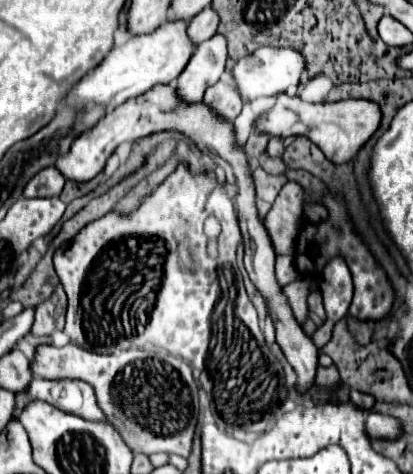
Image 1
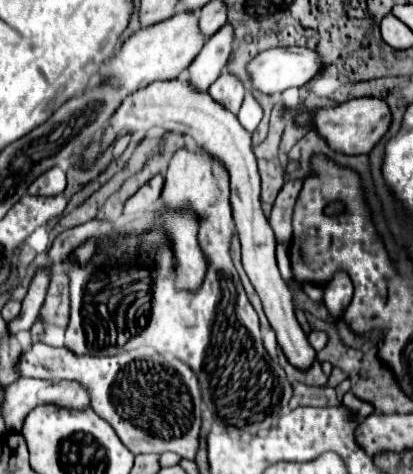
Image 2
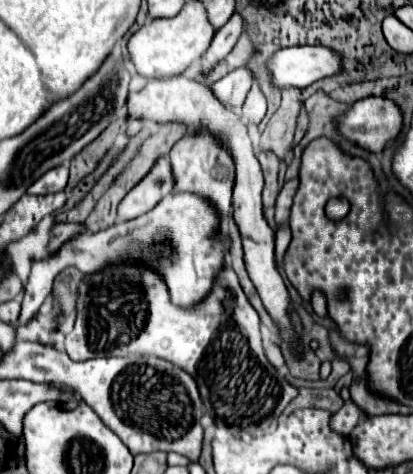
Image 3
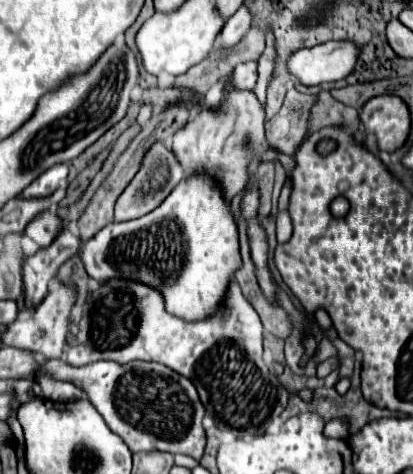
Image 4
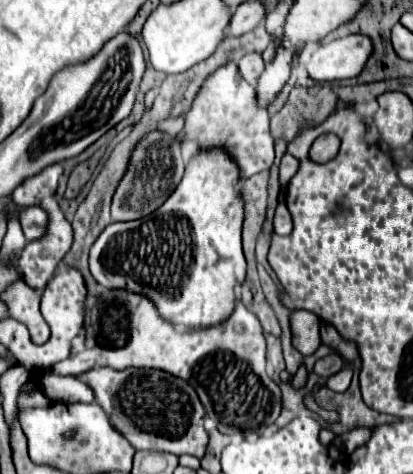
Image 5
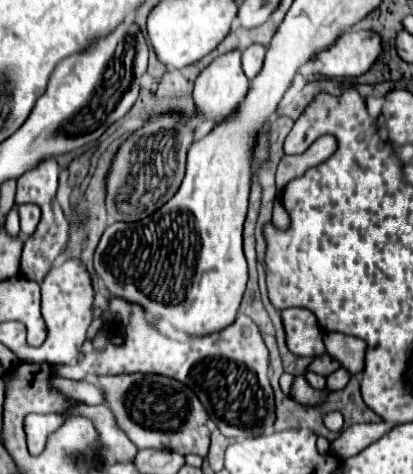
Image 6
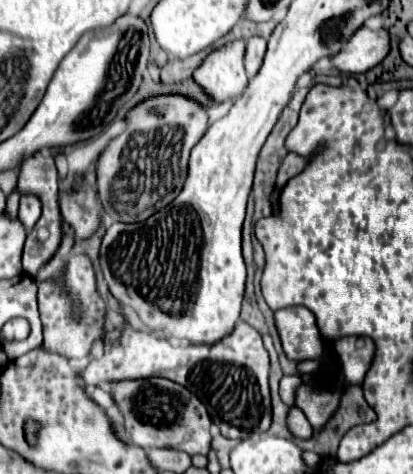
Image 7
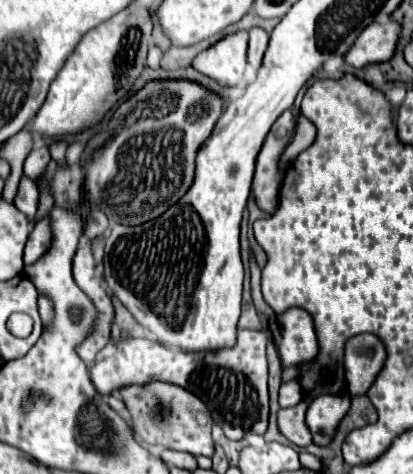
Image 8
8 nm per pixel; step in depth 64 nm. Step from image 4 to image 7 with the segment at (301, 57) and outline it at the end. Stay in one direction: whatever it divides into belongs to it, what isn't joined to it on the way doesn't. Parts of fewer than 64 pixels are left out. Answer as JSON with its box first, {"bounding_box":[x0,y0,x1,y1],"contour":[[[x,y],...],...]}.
{"bounding_box":[332,28,390,74],"contour":[[[358,28],[352,38],[346,42],[342,52],[332,56],[332,66],[344,74],[364,74],[376,64],[380,64],[390,48],[388,32]]]}

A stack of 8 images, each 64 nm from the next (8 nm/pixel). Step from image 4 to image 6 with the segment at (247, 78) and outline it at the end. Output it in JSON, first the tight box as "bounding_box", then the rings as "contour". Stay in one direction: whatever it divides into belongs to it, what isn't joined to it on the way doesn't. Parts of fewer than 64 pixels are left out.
{"bounding_box":[242,44,266,80],"contour":[[[252,44],[242,52],[242,70],[248,76],[248,80],[252,80],[260,72],[264,64],[264,54],[266,54],[266,48],[260,44]]]}

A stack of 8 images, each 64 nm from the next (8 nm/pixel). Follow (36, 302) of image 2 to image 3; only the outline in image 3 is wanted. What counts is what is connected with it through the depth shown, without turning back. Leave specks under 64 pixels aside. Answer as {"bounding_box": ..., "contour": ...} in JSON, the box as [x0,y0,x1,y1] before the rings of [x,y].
{"bounding_box":[16,194,226,326],"contour":[[[168,194],[150,212],[122,224],[114,224],[102,232],[84,232],[80,238],[64,244],[56,254],[46,260],[34,260],[28,284],[24,288],[22,312],[16,326],[28,324],[42,308],[52,292],[52,282],[68,266],[78,268],[84,274],[102,270],[106,264],[118,264],[124,260],[152,264],[166,280],[170,288],[170,298],[178,306],[192,306],[200,302],[212,288],[212,280],[226,256],[226,236],[218,234],[220,220],[218,214],[208,208],[208,202],[200,200],[196,194]]]}

